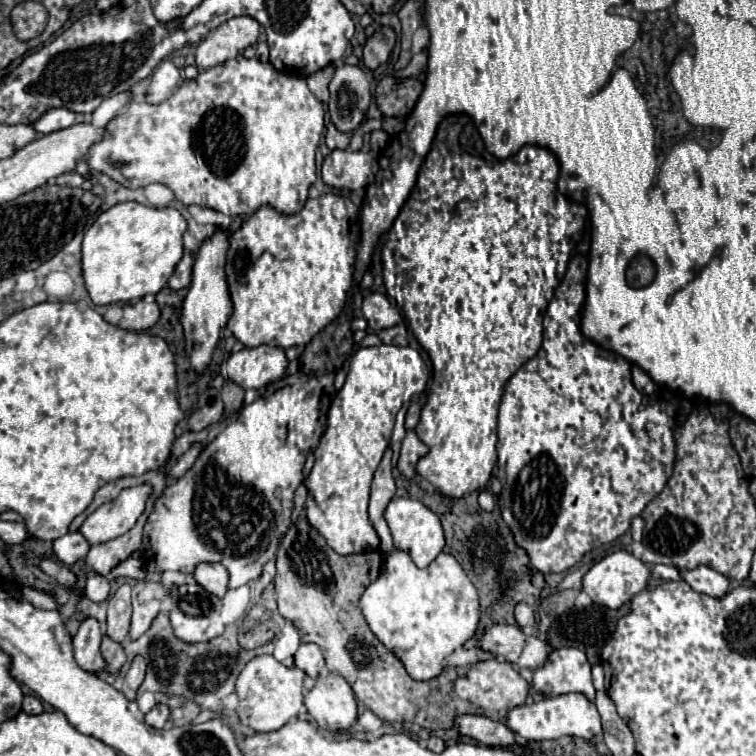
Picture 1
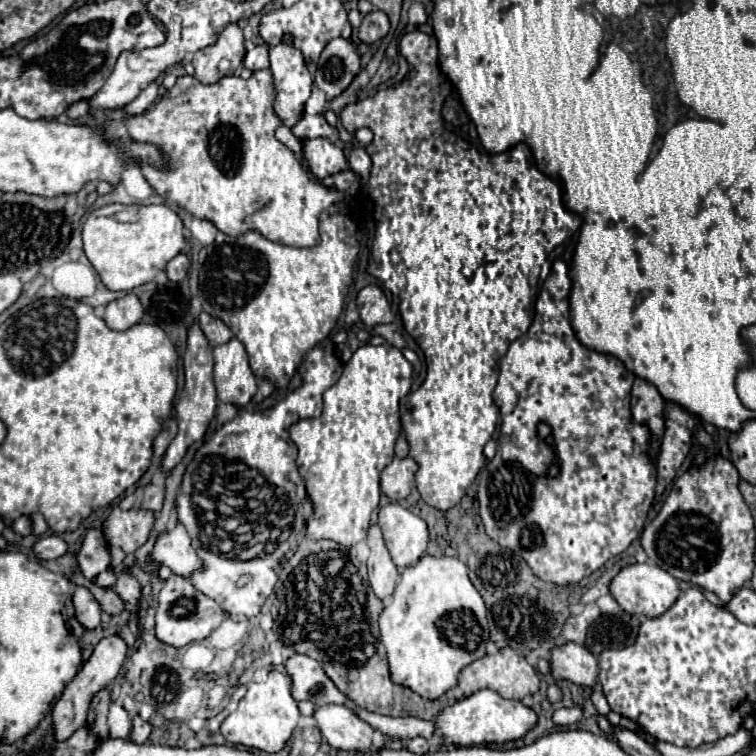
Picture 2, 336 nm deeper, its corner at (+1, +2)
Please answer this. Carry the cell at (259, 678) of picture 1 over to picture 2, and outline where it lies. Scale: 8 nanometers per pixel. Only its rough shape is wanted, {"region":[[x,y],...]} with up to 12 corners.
{"region":[[290,677],[252,681],[222,723],[232,745],[282,751],[300,721]]}

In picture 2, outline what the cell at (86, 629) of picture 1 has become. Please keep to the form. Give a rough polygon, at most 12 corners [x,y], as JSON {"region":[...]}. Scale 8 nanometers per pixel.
{"region":[[86,587],[74,589],[74,615],[84,629],[100,625],[100,603]]}

